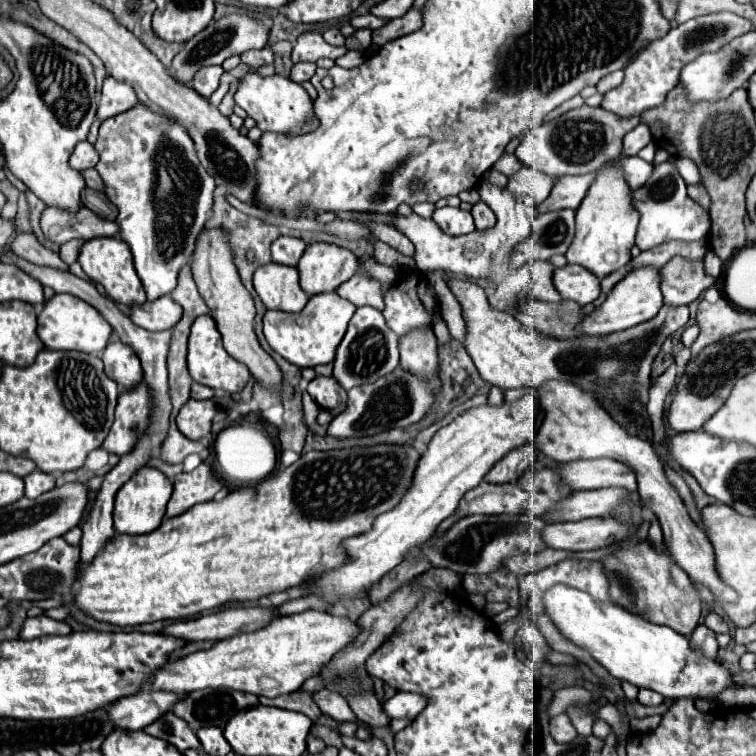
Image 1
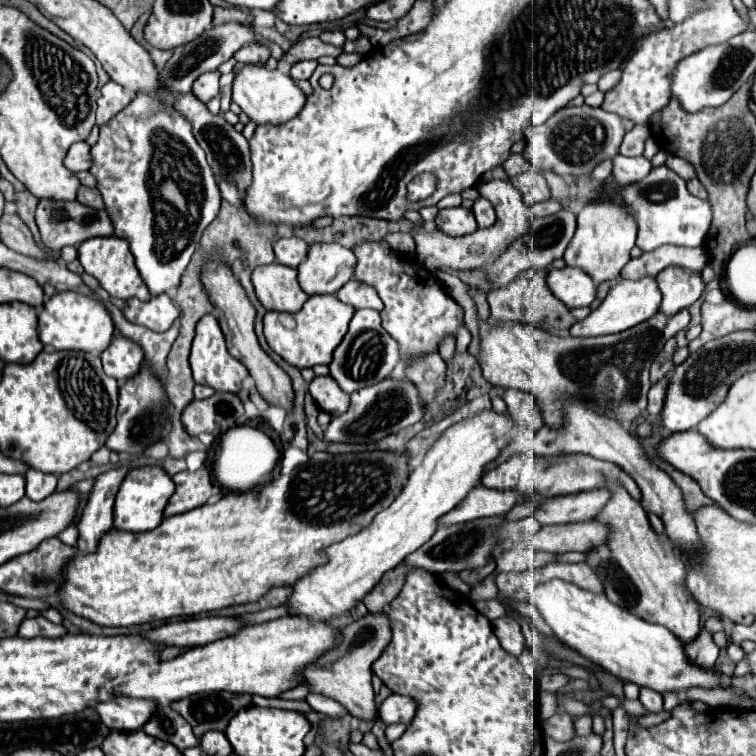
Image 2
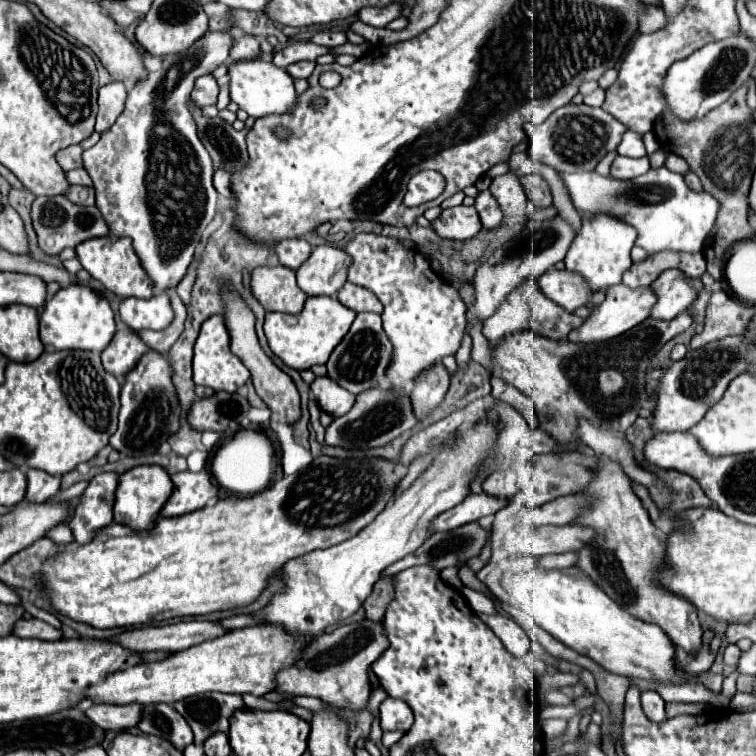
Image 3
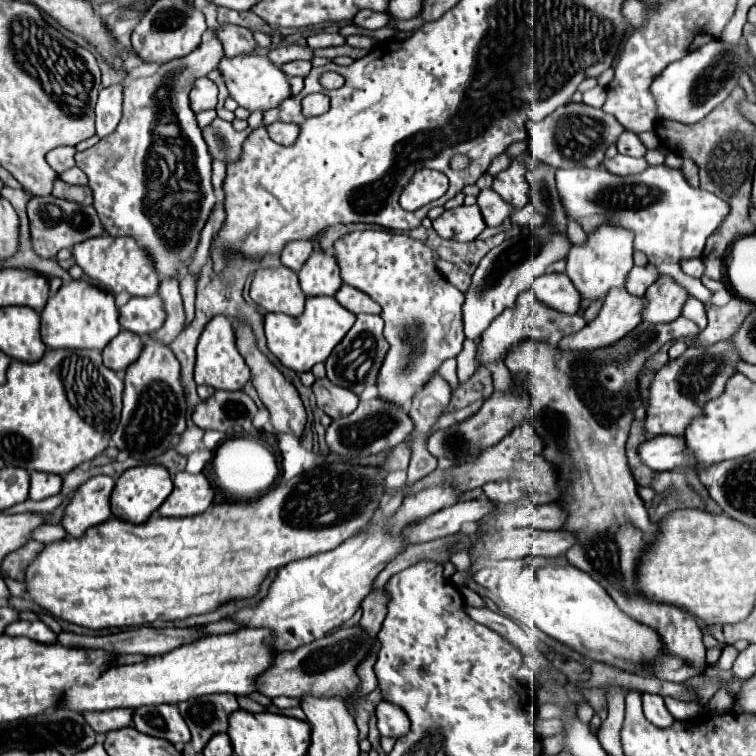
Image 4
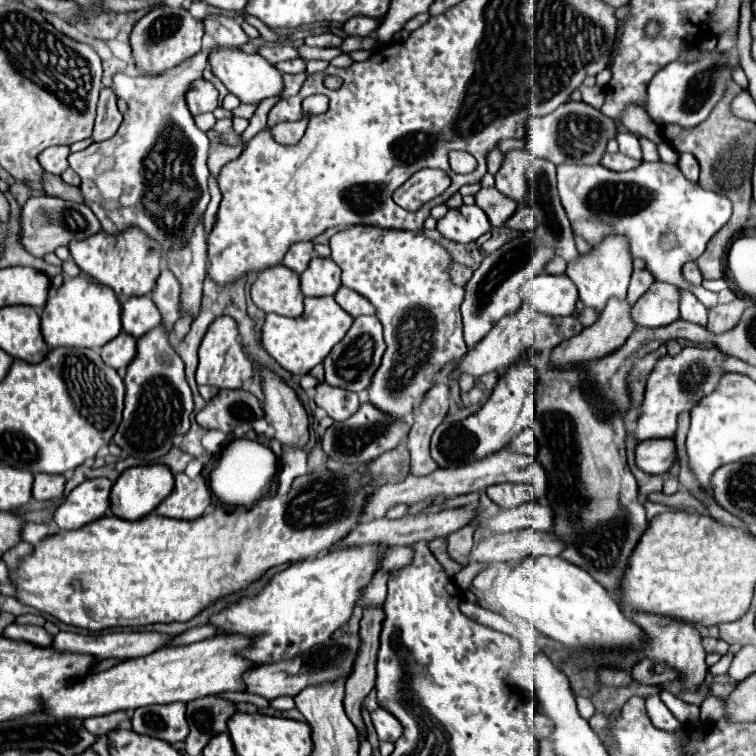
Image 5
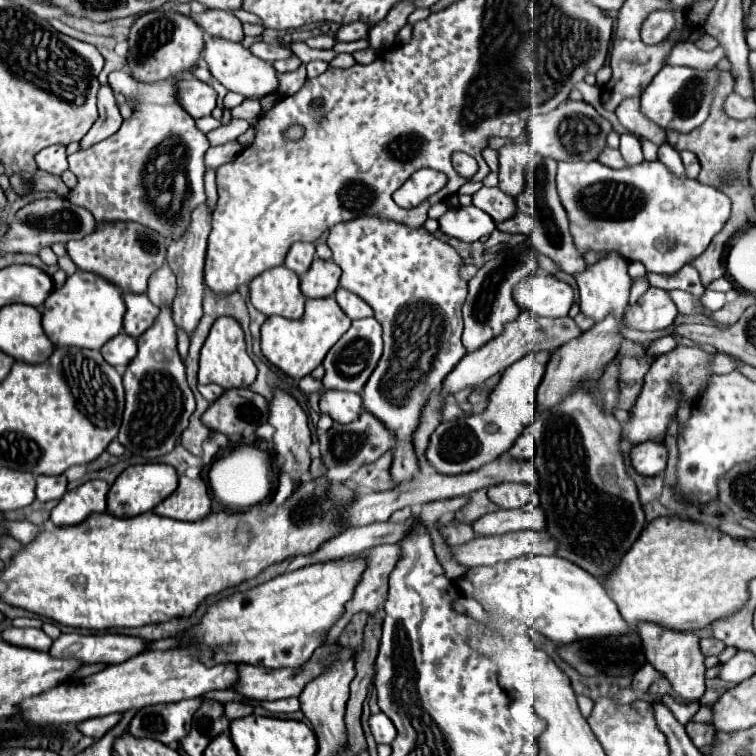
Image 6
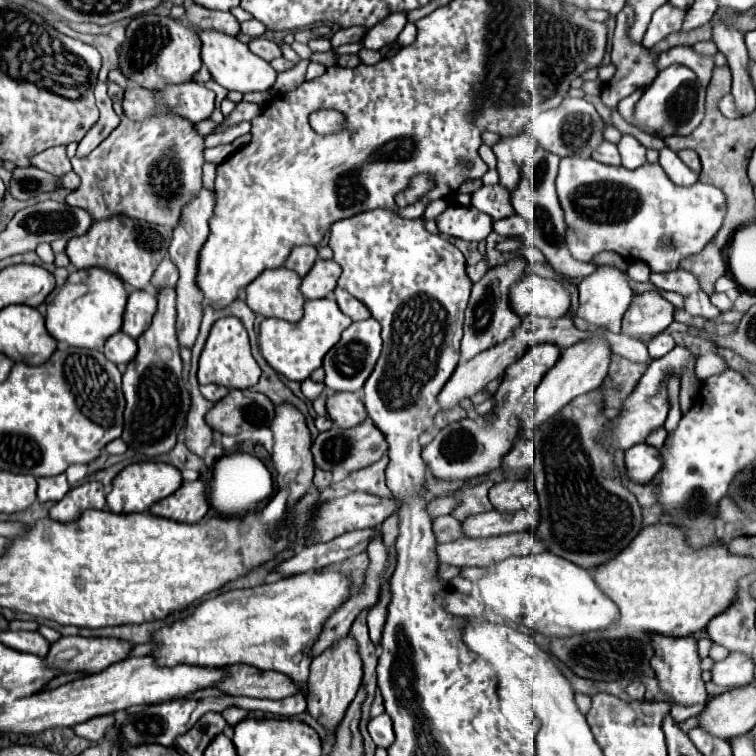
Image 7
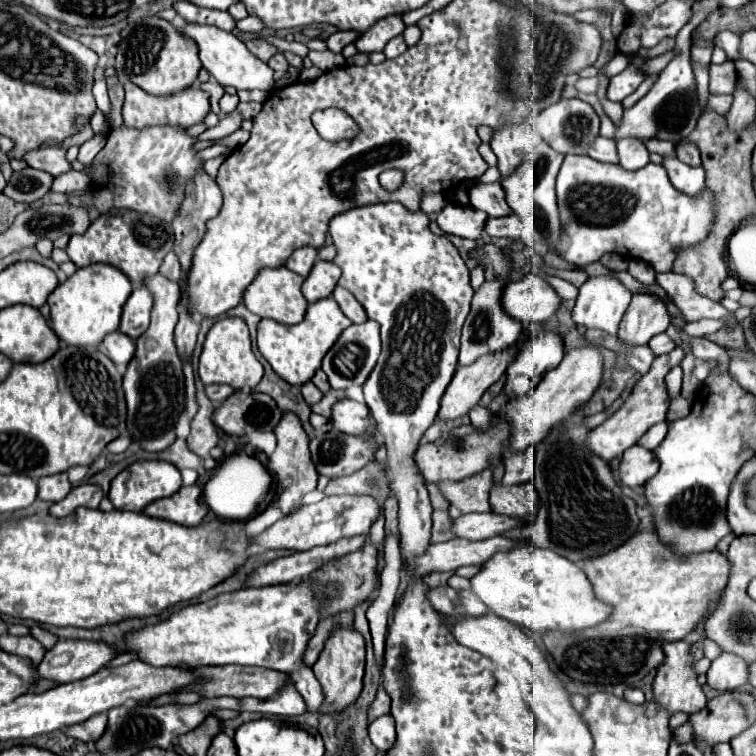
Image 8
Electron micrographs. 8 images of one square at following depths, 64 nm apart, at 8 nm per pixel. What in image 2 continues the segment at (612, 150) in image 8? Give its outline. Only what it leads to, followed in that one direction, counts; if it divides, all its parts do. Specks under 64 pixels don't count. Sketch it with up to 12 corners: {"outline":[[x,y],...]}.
{"outline":[[616,156],[612,178],[634,184],[650,172],[644,156]]}

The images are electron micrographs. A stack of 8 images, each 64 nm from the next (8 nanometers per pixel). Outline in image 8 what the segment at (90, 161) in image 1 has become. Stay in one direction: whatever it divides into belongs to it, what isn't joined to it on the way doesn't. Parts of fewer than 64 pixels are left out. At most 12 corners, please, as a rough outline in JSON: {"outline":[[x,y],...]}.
{"outline":[[40,148],[22,158],[30,168],[52,176],[72,166],[62,148]]}

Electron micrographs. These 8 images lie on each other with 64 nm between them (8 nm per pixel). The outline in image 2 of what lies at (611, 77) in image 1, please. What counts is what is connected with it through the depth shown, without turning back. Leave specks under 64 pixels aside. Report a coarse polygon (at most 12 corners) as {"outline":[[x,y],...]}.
{"outline":[[610,70],[598,82],[598,90],[608,92],[620,80],[620,70]]}

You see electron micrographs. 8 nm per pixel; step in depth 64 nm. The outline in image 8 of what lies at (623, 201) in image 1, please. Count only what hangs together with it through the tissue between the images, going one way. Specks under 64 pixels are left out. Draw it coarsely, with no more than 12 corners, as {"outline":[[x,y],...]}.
{"outline":[[610,276],[588,278],[572,320],[616,336],[632,292]]}

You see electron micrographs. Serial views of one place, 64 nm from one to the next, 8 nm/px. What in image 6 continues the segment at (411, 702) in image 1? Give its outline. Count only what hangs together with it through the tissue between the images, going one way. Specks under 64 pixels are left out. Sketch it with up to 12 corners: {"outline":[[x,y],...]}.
{"outline":[[384,712],[370,716],[376,744],[392,744],[396,728]]}

